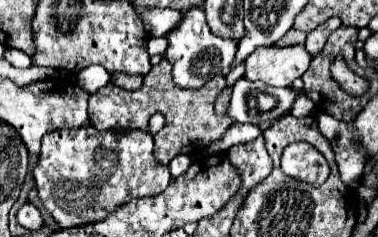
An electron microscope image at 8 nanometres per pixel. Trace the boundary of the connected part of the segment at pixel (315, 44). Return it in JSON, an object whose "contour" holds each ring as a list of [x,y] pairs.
{"contour":[[[331,17],[329,21],[325,21],[321,27],[313,29],[309,35],[307,35],[307,41],[305,41],[305,47],[311,55],[317,55],[317,51],[321,51],[321,47],[325,45],[325,39],[341,25],[341,19],[337,17]]]}

